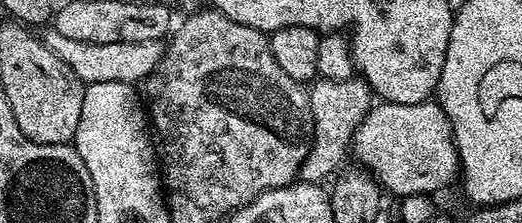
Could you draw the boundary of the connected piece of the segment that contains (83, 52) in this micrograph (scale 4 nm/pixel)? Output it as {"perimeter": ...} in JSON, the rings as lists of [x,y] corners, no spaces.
{"perimeter":[[[52,29],[46,31],[43,38],[51,49],[51,53],[55,53],[55,57],[59,57],[65,64],[71,65],[75,77],[79,77],[86,85],[103,81],[119,81],[130,85],[140,84],[153,74],[153,70],[157,68],[159,61],[165,56],[166,44],[159,39],[99,45],[91,41],[75,41],[72,37],[63,37],[63,33]]]}

